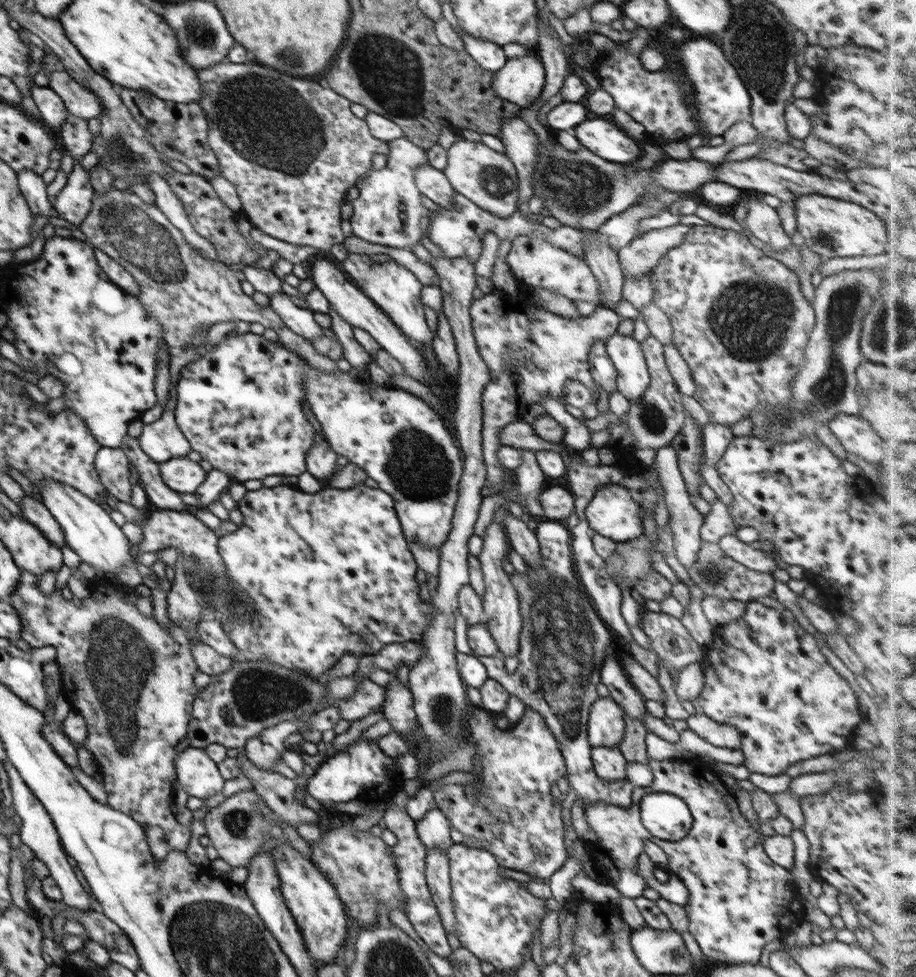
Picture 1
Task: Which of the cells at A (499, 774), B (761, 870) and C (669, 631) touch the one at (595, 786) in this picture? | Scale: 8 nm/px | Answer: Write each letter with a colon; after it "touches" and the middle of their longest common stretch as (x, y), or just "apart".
A: touches (551, 734)
B: touches (632, 795)
C: apart

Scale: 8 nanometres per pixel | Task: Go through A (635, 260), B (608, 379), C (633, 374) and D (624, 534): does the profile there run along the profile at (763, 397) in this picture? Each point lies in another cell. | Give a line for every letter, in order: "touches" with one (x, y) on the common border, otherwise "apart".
A: touches (669, 249)
B: apart
C: apart
D: apart

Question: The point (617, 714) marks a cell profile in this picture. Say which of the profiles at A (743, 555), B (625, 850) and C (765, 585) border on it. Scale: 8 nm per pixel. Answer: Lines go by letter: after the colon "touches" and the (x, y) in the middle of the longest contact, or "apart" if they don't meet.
A: apart
B: apart
C: apart

